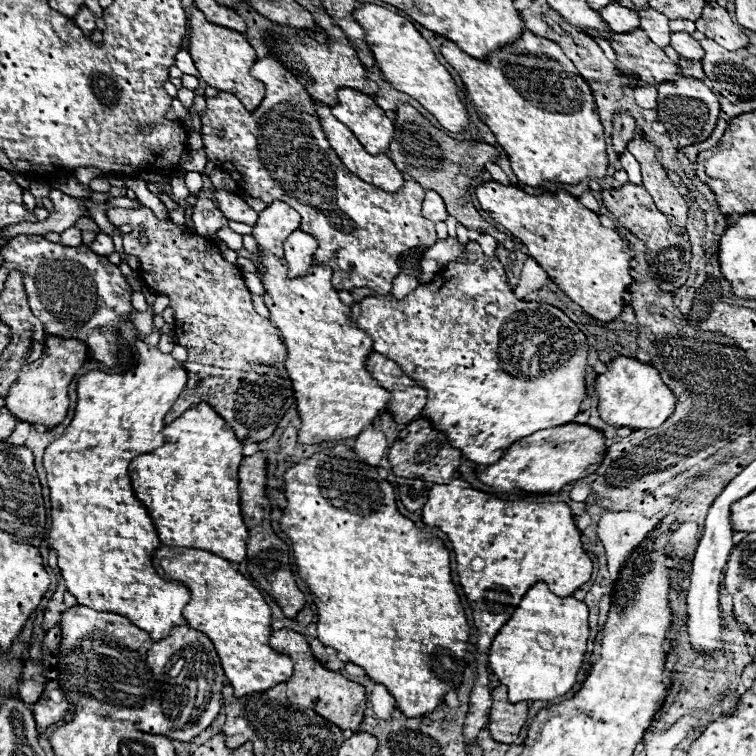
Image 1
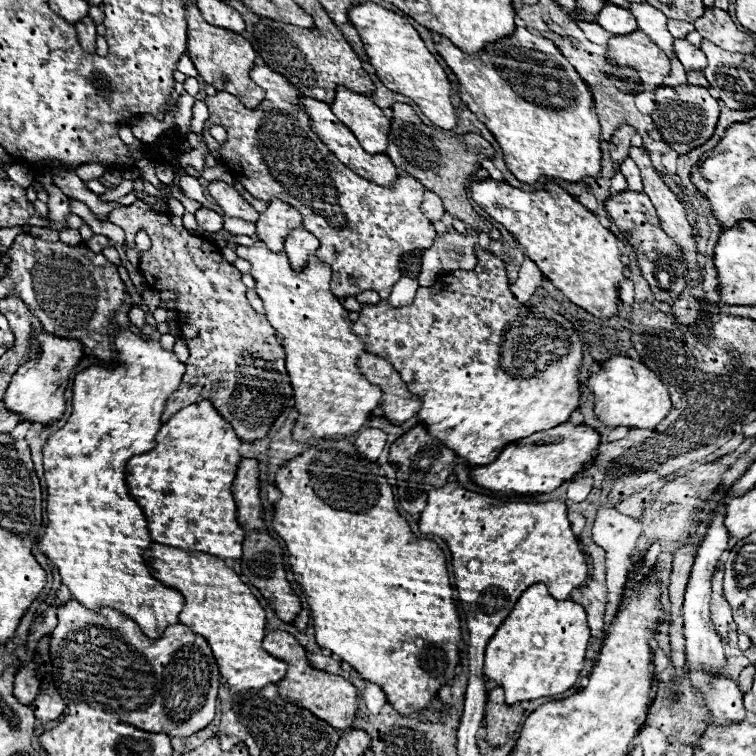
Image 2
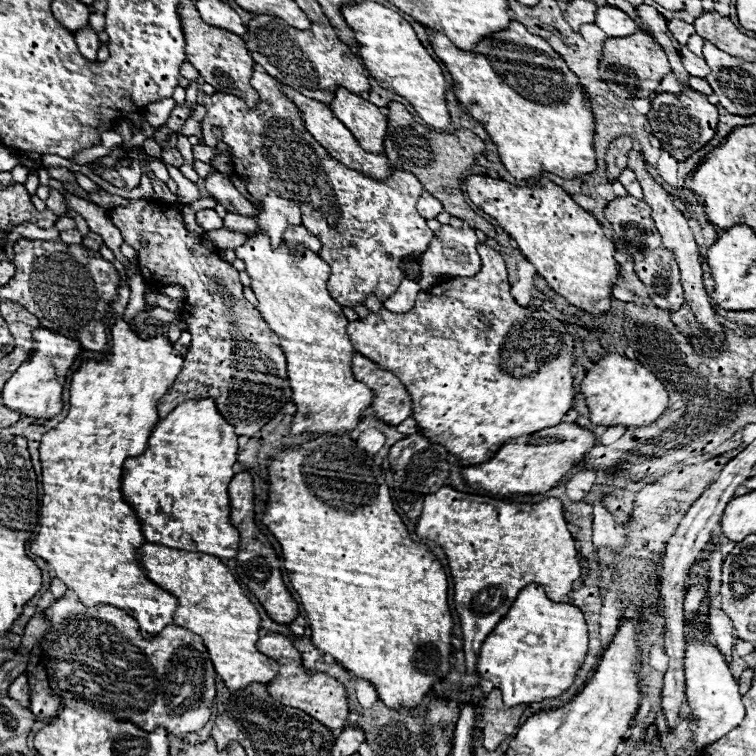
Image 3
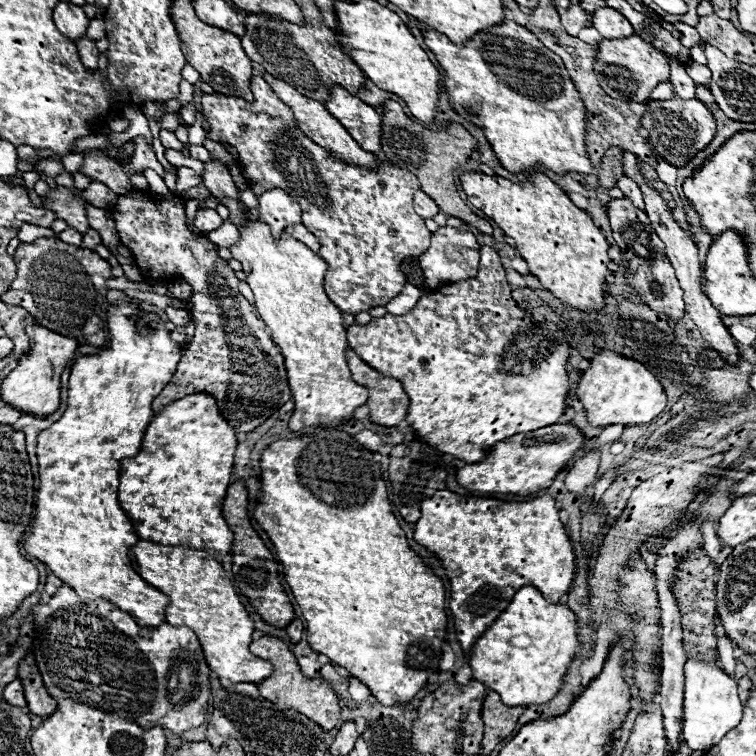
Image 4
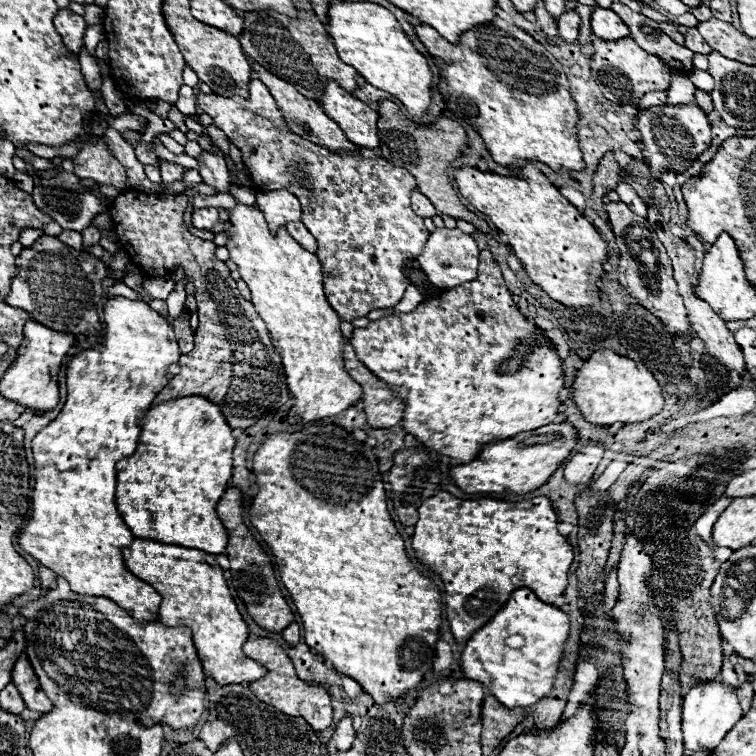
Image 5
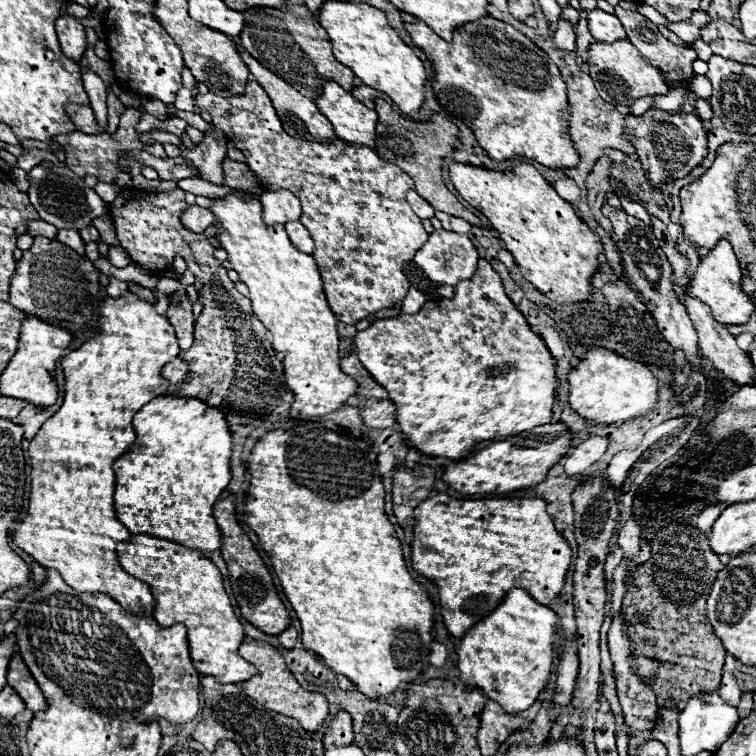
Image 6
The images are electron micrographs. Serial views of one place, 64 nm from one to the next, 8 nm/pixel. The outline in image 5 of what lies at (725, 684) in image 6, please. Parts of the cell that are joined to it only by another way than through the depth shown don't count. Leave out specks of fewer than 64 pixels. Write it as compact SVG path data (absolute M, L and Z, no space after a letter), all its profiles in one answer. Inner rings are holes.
M728 662L728 668L726 668L726 664L724 664L724 668L722 668L722 672L720 672L720 680L726 684L726 686L730 686L730 688L734 688L734 690L738 690L738 680L736 680L736 672L732 670L732 666L730 666L730 662Z

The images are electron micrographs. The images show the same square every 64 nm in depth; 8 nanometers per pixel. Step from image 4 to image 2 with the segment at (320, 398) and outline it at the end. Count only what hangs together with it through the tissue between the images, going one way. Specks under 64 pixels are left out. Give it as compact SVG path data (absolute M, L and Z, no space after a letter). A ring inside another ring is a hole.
M262 240L252 246L238 246L236 254L250 262L250 274L264 302L266 318L280 334L286 350L286 370L298 410L292 436L296 440L352 436L378 408L382 392L358 374L356 360L364 352L364 344L350 332L348 310L330 292L330 266L310 256L306 266L296 272L286 252L270 252Z

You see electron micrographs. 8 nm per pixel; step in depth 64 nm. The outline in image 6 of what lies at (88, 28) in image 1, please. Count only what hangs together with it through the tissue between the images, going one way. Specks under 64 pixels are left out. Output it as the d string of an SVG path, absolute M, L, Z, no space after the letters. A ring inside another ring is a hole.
M88 70L82 74L82 80L84 80L84 88L88 92L90 106L94 110L96 122L102 128L102 132L106 132L106 128L108 128L108 116L106 116L106 84L94 72L88 72Z

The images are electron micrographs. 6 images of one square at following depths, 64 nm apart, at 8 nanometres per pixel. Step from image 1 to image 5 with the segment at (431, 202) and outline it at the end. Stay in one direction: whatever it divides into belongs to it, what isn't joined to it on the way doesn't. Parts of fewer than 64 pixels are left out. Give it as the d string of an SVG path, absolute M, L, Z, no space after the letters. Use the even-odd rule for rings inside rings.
M418 190L412 192L410 200L412 200L412 210L414 210L418 216L422 216L422 218L432 218L432 216L436 214L434 206L430 204L430 200L426 200L426 196L422 196Z

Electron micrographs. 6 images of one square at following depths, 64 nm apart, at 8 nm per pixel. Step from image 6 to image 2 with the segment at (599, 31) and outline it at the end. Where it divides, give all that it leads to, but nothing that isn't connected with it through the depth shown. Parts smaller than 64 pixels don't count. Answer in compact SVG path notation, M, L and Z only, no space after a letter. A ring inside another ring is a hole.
M606 4L600 10L600 14L596 16L596 22L606 32L610 32L612 36L626 36L626 34L638 30L636 18L632 16L632 12L630 10L624 10L624 8L618 8L614 4Z

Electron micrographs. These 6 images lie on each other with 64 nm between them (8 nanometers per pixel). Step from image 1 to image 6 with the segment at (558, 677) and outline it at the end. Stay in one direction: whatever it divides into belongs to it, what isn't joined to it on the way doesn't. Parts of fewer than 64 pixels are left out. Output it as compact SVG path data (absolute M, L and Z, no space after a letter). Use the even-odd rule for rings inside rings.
M512 588L496 610L460 638L456 646L460 680L470 688L480 688L486 698L498 702L506 712L524 712L546 688L554 658L554 638L558 638L556 612L536 604L524 590Z

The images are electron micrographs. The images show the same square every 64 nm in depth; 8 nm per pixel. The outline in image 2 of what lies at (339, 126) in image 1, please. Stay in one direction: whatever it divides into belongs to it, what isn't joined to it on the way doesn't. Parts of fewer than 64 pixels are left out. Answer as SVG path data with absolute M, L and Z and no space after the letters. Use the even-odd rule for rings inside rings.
M302 96L302 106L304 106L304 110L306 110L308 118L310 118L312 130L318 134L318 138L328 146L328 150L330 150L344 166L348 166L350 170L358 172L362 178L366 178L366 180L370 180L370 182L376 182L376 184L380 184L380 186L392 186L392 182L398 178L398 170L396 170L396 166L390 162L388 156L384 156L384 154L366 154L366 152L362 150L362 146L358 144L358 140L354 138L354 134L332 114L332 110L330 110L328 104L322 104L322 102L314 100L314 98Z

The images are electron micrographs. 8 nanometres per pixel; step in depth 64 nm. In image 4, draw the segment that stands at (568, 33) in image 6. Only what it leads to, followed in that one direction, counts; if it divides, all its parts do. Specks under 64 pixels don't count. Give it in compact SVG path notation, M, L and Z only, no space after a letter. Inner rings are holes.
M570 6L566 10L560 12L560 20L562 20L562 26L564 26L564 32L570 34L570 36L578 36L578 32L586 26L588 18L586 18L586 12L580 8L580 6Z

